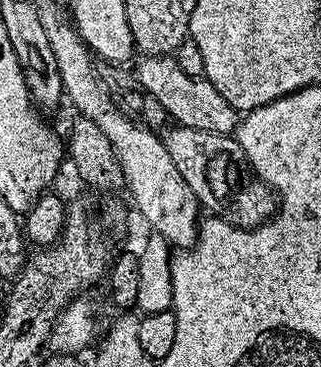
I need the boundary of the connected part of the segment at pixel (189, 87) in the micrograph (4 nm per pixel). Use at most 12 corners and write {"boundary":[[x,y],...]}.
{"boundary":[[173,57],[136,63],[140,90],[174,124],[236,132],[237,108]]}

